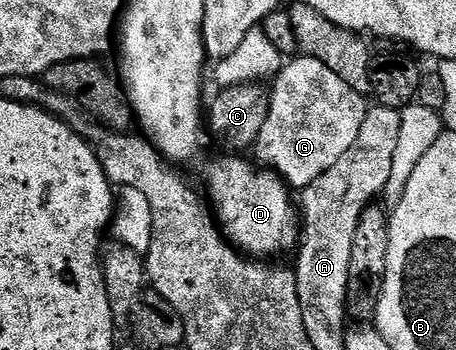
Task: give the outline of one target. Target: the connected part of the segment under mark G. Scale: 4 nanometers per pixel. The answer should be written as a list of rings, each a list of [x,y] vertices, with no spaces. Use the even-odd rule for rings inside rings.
[[[297,57],[281,67],[273,79],[274,87],[269,87],[268,118],[254,141],[252,154],[287,186],[301,192],[355,143],[368,103],[364,95],[348,88],[328,64],[320,64],[315,58]]]

